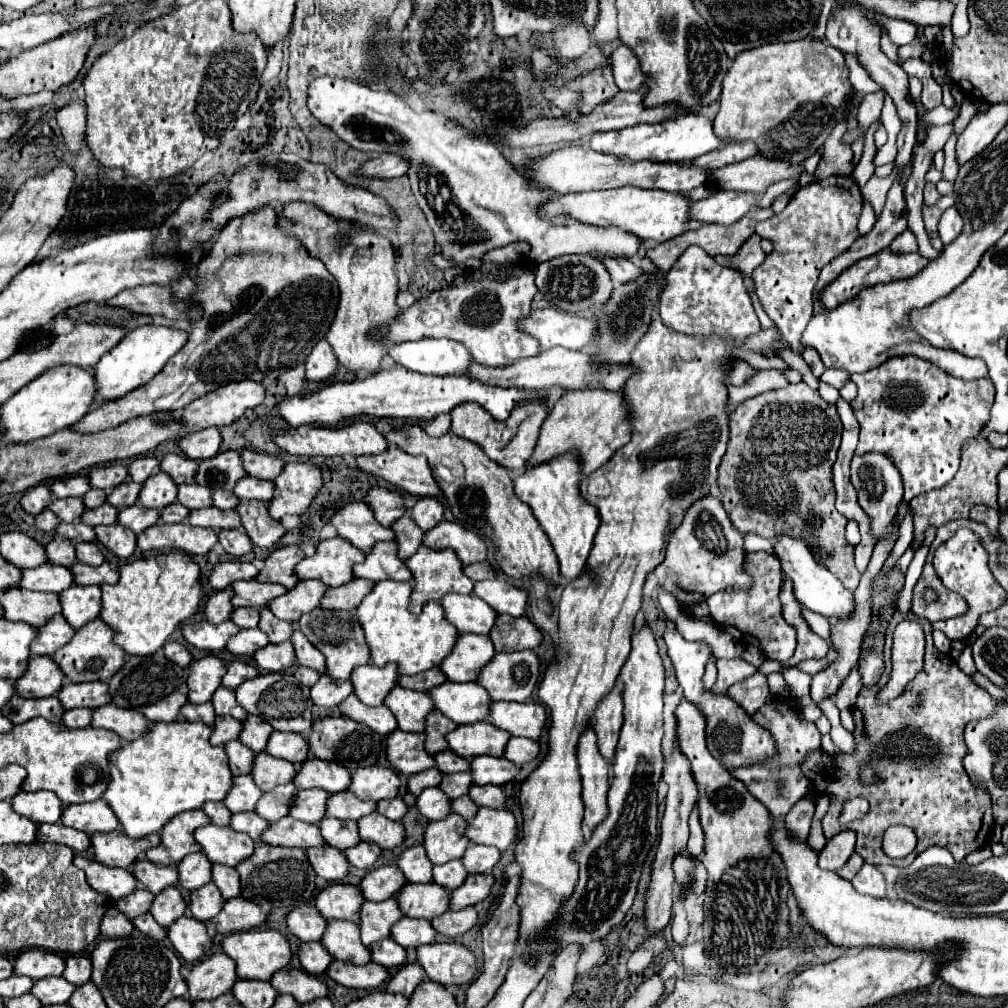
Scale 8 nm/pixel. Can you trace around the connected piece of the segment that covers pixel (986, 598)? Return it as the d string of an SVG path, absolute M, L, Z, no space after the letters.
M961 528L935 550L933 566L935 566L935 572L939 574L939 578L943 580L943 584L949 590L957 590L968 604L968 611L965 614L961 614L959 618L949 618L949 620L937 622L937 624L933 624L933 628L943 630L949 640L967 640L971 636L971 632L975 630L975 626L979 624L979 616L989 610L999 608L1005 602L1005 590L997 583L989 570L987 550L983 548L981 538L973 530Z

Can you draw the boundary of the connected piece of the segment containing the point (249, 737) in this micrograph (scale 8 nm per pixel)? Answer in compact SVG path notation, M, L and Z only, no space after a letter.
M249 716L243 722L243 732L241 732L241 742L249 744L249 748L253 748L255 752L263 752L267 746L267 740L273 732L273 726L263 718L263 716Z

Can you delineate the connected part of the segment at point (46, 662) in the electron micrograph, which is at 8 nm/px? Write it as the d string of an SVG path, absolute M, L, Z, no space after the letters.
M31 656L29 668L17 680L17 694L25 698L45 698L61 690L65 674L51 656Z

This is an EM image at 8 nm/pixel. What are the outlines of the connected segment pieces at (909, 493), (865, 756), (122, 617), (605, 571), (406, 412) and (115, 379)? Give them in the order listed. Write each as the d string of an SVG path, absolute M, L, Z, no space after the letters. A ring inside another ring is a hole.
M913 355L892 356L869 372L853 374L851 380L859 388L851 408L861 424L855 454L881 452L889 456L903 480L903 502L941 488L955 476L961 444L989 420L995 396L991 380L961 380ZM897 376L911 380L897 382Z
M895 612L891 624L897 626L901 620L909 618L917 620L925 628L925 668L917 674L915 680L909 682L901 696L889 702L881 702L877 698L881 688L863 688L853 706L855 724L863 728L853 732L857 754L841 754L839 758L831 758L827 752L817 750L813 756L809 756L803 768L805 776L811 776L815 792L833 794L833 804L823 818L823 832L827 840L843 830L837 816L845 800L855 796L869 800L869 814L861 820L855 820L851 828L857 834L855 852L863 856L865 862L875 866L909 866L911 860L929 846L947 848L957 862L963 862L969 852L987 844L989 830L993 826L989 794L983 788L973 788L965 768L961 768L961 760L965 756L965 742L961 740L961 732L969 720L989 716L997 704L981 686L973 682L971 676L959 670L957 662L949 654L943 654L933 646L929 620L923 620L915 614ZM919 696L921 702L915 706ZM861 764L875 768L883 782L873 788L865 788L859 782ZM893 824L905 824L917 834L915 852L903 860L891 860L881 850L883 832Z
M172 551L169 554L147 556L135 562L125 562L119 566L119 572L121 580L115 586L101 586L101 620L117 632L115 644L119 644L127 654L147 656L161 650L175 628L197 614L205 596L201 570L185 552Z
M653 320L649 332L641 338L637 348L633 350L633 376L625 384L627 404L633 414L633 438L629 444L619 448L611 460L591 472L581 480L581 494L595 504L601 516L599 530L593 540L593 548L587 558L587 574L571 580L561 594L559 600L559 638L561 638L561 660L555 660L547 672L543 682L539 684L537 696L549 708L551 728L549 728L549 752L535 768L529 778L521 784L521 810L523 810L523 834L515 846L515 858L523 866L521 872L521 890L517 896L517 904L521 908L521 928L519 940L529 940L545 926L549 926L559 908L573 892L577 884L577 864L569 858L573 848L583 842L581 818L583 818L583 800L581 800L581 776L577 772L577 740L581 732L593 720L593 712L597 702L613 688L621 666L625 664L631 652L631 634L635 614L641 608L641 590L645 578L651 570L655 570L665 556L667 540L673 530L681 524L685 512L701 498L711 494L711 488L717 484L717 468L727 450L729 442L729 392L727 392L727 376L739 358L735 350L757 352L757 354L779 354L781 350L789 350L791 346L783 340L777 328L759 330L759 334L747 336L741 344L735 340L725 340L721 336L685 336L681 332L673 332L661 320Z
M395 364L389 370L381 370L367 378L355 382L335 380L333 386L323 388L307 398L285 398L279 402L279 416L297 428L301 424L321 424L335 426L341 420L357 416L377 416L377 418L435 418L437 414L451 412L461 402L479 402L495 420L505 420L509 412L523 400L545 400L547 394L527 394L517 388L497 388L487 384L477 384L467 376L421 376L409 372Z
M141 326L125 334L125 338L97 362L95 376L93 376L95 378L93 402L101 406L103 402L123 398L125 394L133 392L141 384L147 384L167 364L167 360L181 350L185 340L187 340L187 332L177 328L165 328L165 326Z

